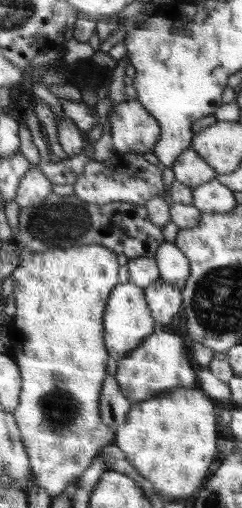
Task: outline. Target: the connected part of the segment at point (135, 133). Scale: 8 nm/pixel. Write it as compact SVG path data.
M136 99L126 100L111 108L108 121L117 152L143 154L153 151L162 134L160 122Z

